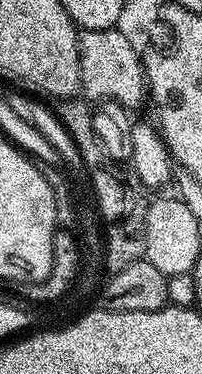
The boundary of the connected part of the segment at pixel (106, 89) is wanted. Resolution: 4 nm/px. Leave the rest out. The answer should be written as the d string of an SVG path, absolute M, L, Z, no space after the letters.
M115 27L108 30L82 31L78 39L81 63L81 92L93 102L115 102L135 109L148 95L145 64L140 52Z

